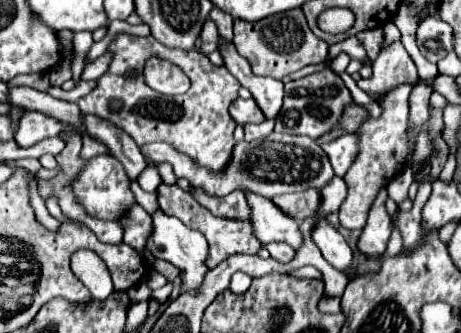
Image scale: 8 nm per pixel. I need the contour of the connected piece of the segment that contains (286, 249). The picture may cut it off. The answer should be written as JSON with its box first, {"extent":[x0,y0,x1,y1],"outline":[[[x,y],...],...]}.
{"extent":[267,242,295,262],"outline":[[[271,242],[271,244],[267,244],[267,250],[269,250],[271,258],[275,258],[279,262],[291,262],[295,256],[295,250],[291,246],[285,246],[283,242]]]}

